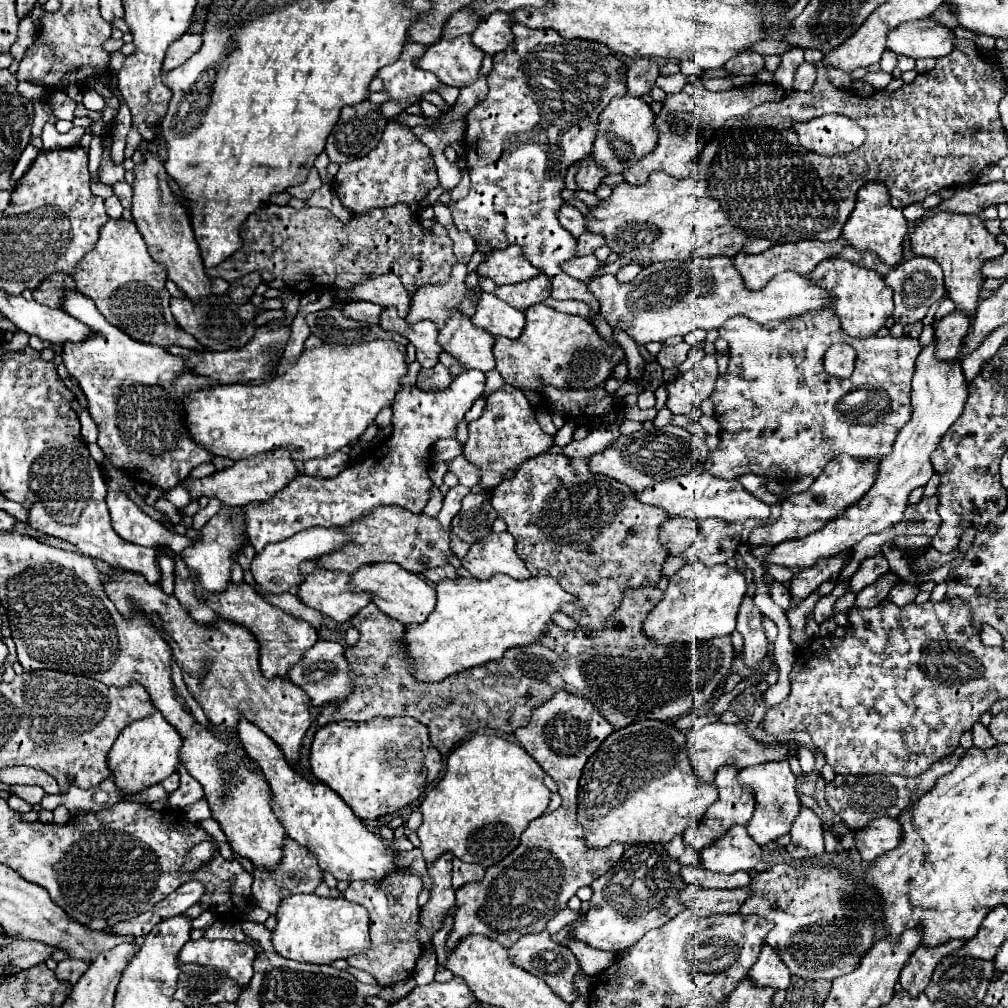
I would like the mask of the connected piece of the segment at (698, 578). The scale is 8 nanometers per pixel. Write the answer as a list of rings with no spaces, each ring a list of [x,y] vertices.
[[[684,564],[678,574],[672,576],[660,604],[656,604],[642,622],[642,630],[650,640],[662,646],[730,636],[736,628],[736,614],[744,596],[744,574],[728,568],[726,564],[716,568],[704,568],[704,564]]]

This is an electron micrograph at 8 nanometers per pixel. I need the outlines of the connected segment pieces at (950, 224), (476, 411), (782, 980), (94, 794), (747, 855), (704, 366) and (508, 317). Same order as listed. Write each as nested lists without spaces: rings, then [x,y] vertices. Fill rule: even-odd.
[[[938,212],[936,216],[924,220],[910,234],[910,244],[912,244],[914,256],[932,258],[932,260],[936,260],[942,266],[946,298],[950,298],[956,304],[956,310],[964,312],[970,318],[970,322],[974,322],[976,308],[980,304],[982,284],[986,280],[982,276],[982,266],[988,260],[1000,258],[1002,252],[1004,252],[1004,246],[996,242],[996,236],[992,236],[984,228],[984,220],[980,216]]]
[[[481,396],[479,399],[477,399],[471,409],[465,414],[465,420],[467,422],[477,420],[482,415],[485,403],[485,396]]]
[[[764,944],[758,962],[754,964],[752,972],[748,972],[748,978],[758,988],[772,988],[772,990],[786,990],[790,986],[790,970],[786,964]]]
[[[108,778],[102,784],[98,784],[92,790],[80,790],[76,786],[70,788],[68,794],[60,796],[60,794],[52,794],[52,796],[44,796],[40,806],[44,810],[54,811],[58,804],[64,804],[70,814],[86,814],[86,812],[98,812],[102,808],[108,808],[116,802],[122,800],[122,792],[118,792],[118,788],[114,786],[114,780]]]
[[[732,828],[732,832],[728,832],[728,836],[722,836],[720,840],[716,840],[716,844],[712,844],[712,848],[704,848],[704,852],[700,852],[700,864],[706,870],[724,872],[724,874],[734,874],[738,870],[752,872],[760,862],[762,862],[762,848],[748,836],[746,828]]]
[[[703,358],[690,372],[668,384],[668,410],[672,414],[688,414],[712,394],[717,377],[716,358]]]
[[[476,292],[472,296],[476,304],[476,314],[472,316],[472,324],[484,328],[492,336],[518,338],[524,330],[524,312],[512,308],[508,302],[496,298],[490,292]]]

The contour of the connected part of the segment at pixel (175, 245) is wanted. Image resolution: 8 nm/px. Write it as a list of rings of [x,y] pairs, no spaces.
[[[164,148],[160,152],[144,152],[144,162],[134,166],[134,196],[132,196],[132,216],[138,232],[142,234],[150,256],[164,264],[168,270],[168,278],[174,280],[188,298],[204,298],[210,294],[210,278],[204,272],[204,264],[200,260],[198,244],[194,240],[194,230],[186,208],[180,198],[172,192],[168,184],[168,174],[164,170]]]

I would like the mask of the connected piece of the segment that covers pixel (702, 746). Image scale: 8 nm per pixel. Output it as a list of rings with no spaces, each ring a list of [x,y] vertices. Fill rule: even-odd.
[[[724,722],[706,724],[700,730],[690,730],[686,738],[688,738],[686,748],[688,748],[688,756],[690,756],[690,762],[692,762],[692,768],[694,768],[696,776],[702,782],[706,782],[706,784],[714,782],[716,770],[720,766],[734,766],[734,768],[742,770],[742,768],[748,768],[748,766],[756,766],[756,764],[764,764],[764,762],[772,762],[772,760],[782,760],[782,758],[788,758],[790,752],[796,752],[796,748],[790,750],[786,746],[762,748],[756,740],[752,740],[746,734],[746,730],[742,726],[724,724]]]

